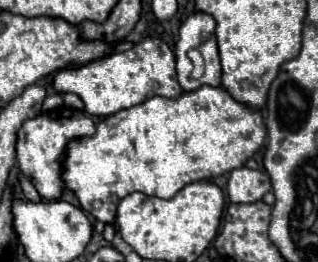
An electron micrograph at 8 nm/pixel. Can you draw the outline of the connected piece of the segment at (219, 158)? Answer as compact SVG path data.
M200 87L190 93L182 93L178 99L152 97L130 109L122 109L102 119L92 137L72 139L66 145L62 161L62 181L70 189L82 209L94 215L102 223L112 223L118 203L130 193L146 193L148 197L174 197L178 189L188 183L218 177L230 169L242 167L266 139L266 125L260 111L248 109L234 101L222 87Z

